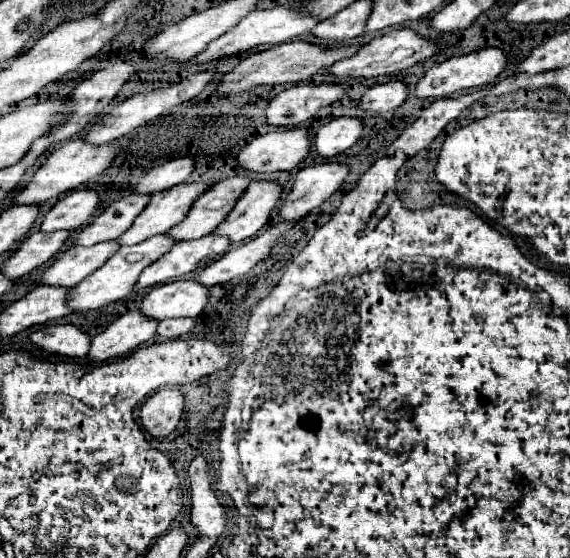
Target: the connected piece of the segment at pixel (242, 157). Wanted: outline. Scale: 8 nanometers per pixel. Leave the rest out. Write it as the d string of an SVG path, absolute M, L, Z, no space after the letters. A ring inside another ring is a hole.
M277 129L257 135L237 153L237 165L259 175L291 171L309 153L311 145L307 133L307 129Z

